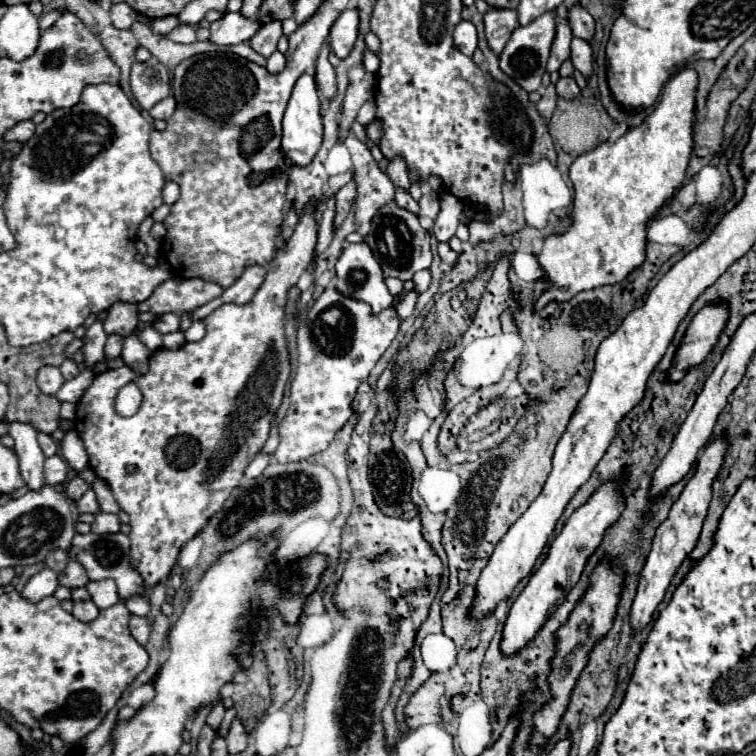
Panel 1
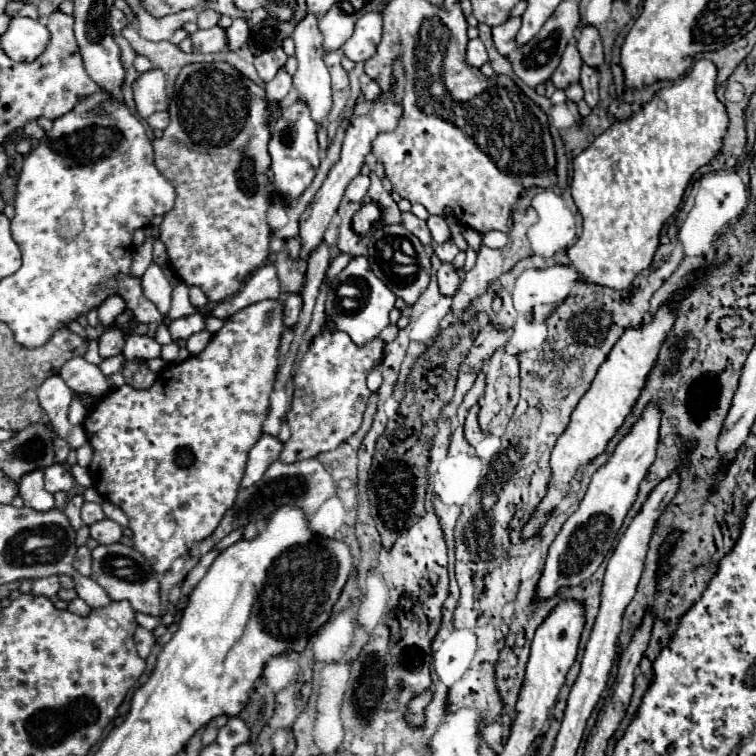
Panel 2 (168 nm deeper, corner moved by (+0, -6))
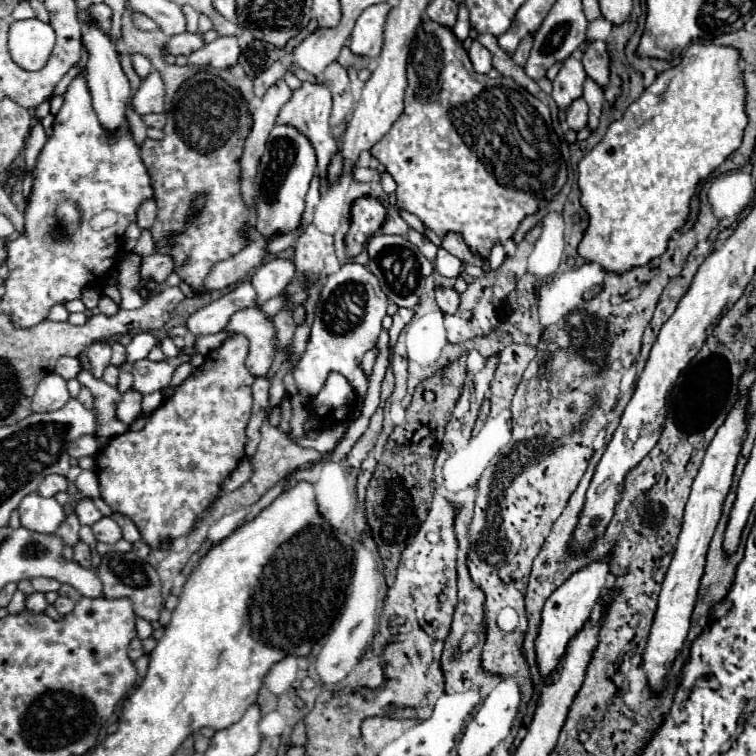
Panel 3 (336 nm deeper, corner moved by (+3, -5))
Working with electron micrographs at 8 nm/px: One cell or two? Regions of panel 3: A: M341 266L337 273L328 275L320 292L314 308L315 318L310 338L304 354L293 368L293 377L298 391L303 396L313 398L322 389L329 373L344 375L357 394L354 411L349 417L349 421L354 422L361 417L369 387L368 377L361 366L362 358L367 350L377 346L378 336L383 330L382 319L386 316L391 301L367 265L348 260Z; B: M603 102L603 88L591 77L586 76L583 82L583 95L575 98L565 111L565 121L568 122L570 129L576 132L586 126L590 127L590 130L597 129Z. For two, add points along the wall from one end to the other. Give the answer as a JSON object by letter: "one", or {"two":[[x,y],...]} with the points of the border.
{"A":"one","B":{"two":[[582,96],[588,109],[587,125]]}}

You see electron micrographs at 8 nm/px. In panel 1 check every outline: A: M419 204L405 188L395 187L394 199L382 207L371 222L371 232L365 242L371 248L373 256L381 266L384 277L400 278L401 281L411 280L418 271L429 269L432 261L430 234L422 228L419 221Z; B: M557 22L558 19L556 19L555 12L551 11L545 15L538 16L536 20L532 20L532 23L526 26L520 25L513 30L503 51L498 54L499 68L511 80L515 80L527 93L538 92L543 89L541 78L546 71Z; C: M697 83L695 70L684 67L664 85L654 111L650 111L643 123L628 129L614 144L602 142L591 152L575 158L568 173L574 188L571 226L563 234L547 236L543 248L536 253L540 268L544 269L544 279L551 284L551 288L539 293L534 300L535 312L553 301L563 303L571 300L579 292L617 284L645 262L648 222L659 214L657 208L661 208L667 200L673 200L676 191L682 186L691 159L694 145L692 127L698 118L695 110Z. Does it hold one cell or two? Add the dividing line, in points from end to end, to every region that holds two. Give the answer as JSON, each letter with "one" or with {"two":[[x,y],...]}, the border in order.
{"A":{"two":[[394,199],[399,206],[418,214]]},"B":"one","C":"one"}

